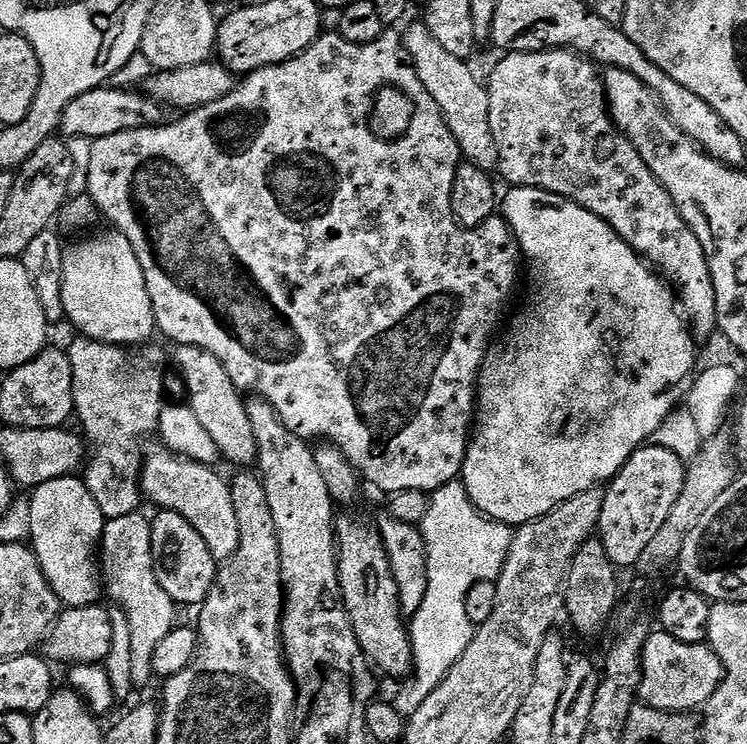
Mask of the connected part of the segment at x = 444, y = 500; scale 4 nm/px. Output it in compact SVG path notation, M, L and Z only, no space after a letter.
M459 479L451 480L446 486L437 488L431 493L428 508L418 527L426 544L428 585L426 586L426 598L422 598L422 606L410 620L412 674L401 683L404 685L401 686L400 693L394 697L396 709L406 718L412 716L414 710L418 710L418 706L422 706L426 698L430 698L430 694L434 694L434 690L446 678L454 662L462 658L466 646L470 646L474 626L470 618L466 618L466 594L470 594L470 590L478 582L483 580L495 582L500 577L513 534L513 529L509 525L492 520L476 509Z

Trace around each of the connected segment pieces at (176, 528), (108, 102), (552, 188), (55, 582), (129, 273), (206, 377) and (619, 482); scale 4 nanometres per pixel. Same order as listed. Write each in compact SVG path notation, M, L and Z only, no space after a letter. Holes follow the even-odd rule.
M163 510L151 517L152 525L152 557L154 558L154 578L158 578L158 586L170 594L177 606L203 604L210 594L210 586L214 586L214 578L218 571L218 561L210 554L202 534L182 518L182 514L174 514Z
M101 86L90 90L86 94L78 94L70 106L66 106L60 117L59 131L68 138L79 138L84 142L91 142L98 138L106 138L110 134L118 134L135 128L158 128L165 123L165 105L145 96L143 91L127 88L113 88Z
M545 48L542 52L509 52L499 57L501 60L492 68L492 73L486 76L486 87L490 98L490 134L494 138L494 146L498 150L498 172L504 175L505 185L518 188L541 188L550 194L558 194L567 200L573 200L578 206L590 210L602 222L611 226L620 237L627 242L640 259L647 262L671 287L674 289L675 299L678 301L679 311L686 321L693 337L697 341L708 340L717 331L716 303L714 302L714 282L710 278L710 266L706 262L706 250L702 250L702 242L698 242L698 234L686 226L682 214L674 206L670 194L666 194L664 187L650 174L650 166L642 162L638 150L629 140L616 129L616 123L608 114L608 101L604 98L604 81L597 65L593 64L587 56L579 52L570 52L566 48Z
M63 476L31 489L28 505L30 547L61 605L81 608L97 603L102 596L97 556L106 521L102 510L98 510L98 502L94 502L94 494L90 494L83 479Z
M107 230L108 232L100 232L97 231L95 234L97 236L89 235L87 238L80 238L77 244L69 243L67 245L64 261L62 262L62 302L64 303L64 315L66 317L67 323L72 323L74 327L77 328L79 335L81 337L97 340L98 342L102 342L103 344L123 344L125 346L140 346L145 342L151 341L153 339L154 333L157 331L156 327L156 319L154 318L154 314L152 313L152 303L150 302L150 294L146 290L146 278L144 277L144 271L142 270L142 266L138 262L138 258L134 254L134 246L130 246L130 242L125 236L122 235L121 232L117 232L115 230ZM87 252L90 255L96 256L101 252L100 261L97 262L94 257L87 256Z
M175 345L171 349L170 360L176 363L180 376L184 379L184 388L192 395L190 407L192 416L214 438L214 446L221 457L224 456L236 466L252 466L256 464L256 443L254 430L250 427L250 416L246 414L246 400L240 389L234 386L230 374L226 374L226 366L214 358L206 350L198 346Z
M649 443L628 459L617 476L607 481L598 538L617 569L639 565L642 550L658 534L674 502L678 502L678 494L682 494L685 471L686 462L678 454Z

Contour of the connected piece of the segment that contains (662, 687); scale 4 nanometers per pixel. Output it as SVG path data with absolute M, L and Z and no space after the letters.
M656 630L648 637L642 654L639 699L663 712L691 713L707 704L714 690L718 690L723 677L722 662L713 654L707 643L678 642L678 638L670 638L670 634Z

